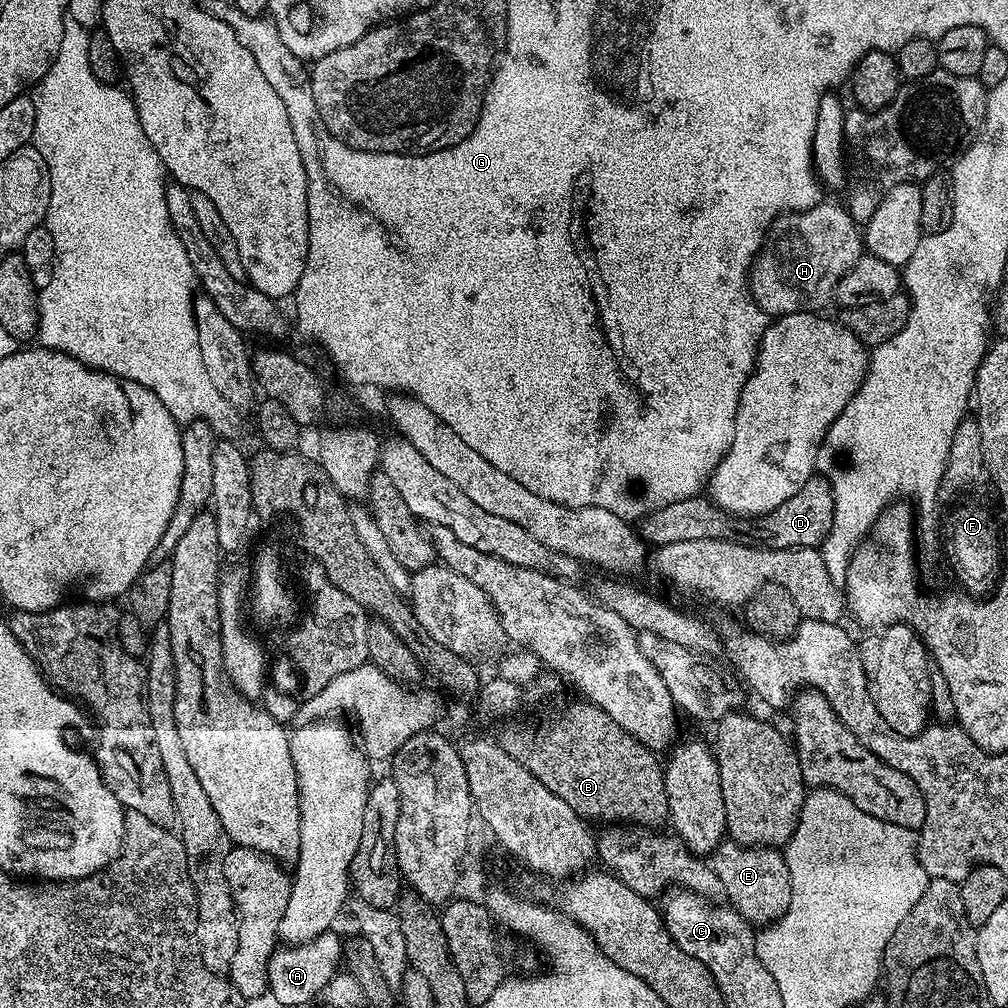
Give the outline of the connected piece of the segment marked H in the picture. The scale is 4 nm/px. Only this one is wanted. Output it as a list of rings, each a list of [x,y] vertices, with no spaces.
[[[821,202],[801,212],[776,217],[776,244],[764,248],[760,264],[748,274],[754,302],[770,318],[786,313],[821,311],[835,297],[838,282],[862,254],[862,232],[843,203]]]

